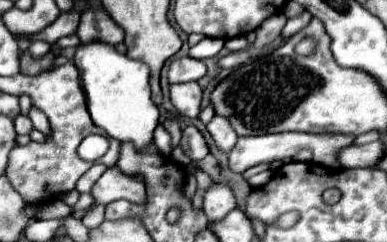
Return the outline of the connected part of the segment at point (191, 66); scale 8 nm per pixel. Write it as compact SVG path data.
M177 58L169 66L169 82L179 84L179 82L191 82L203 78L207 72L207 66L201 60L193 58Z

